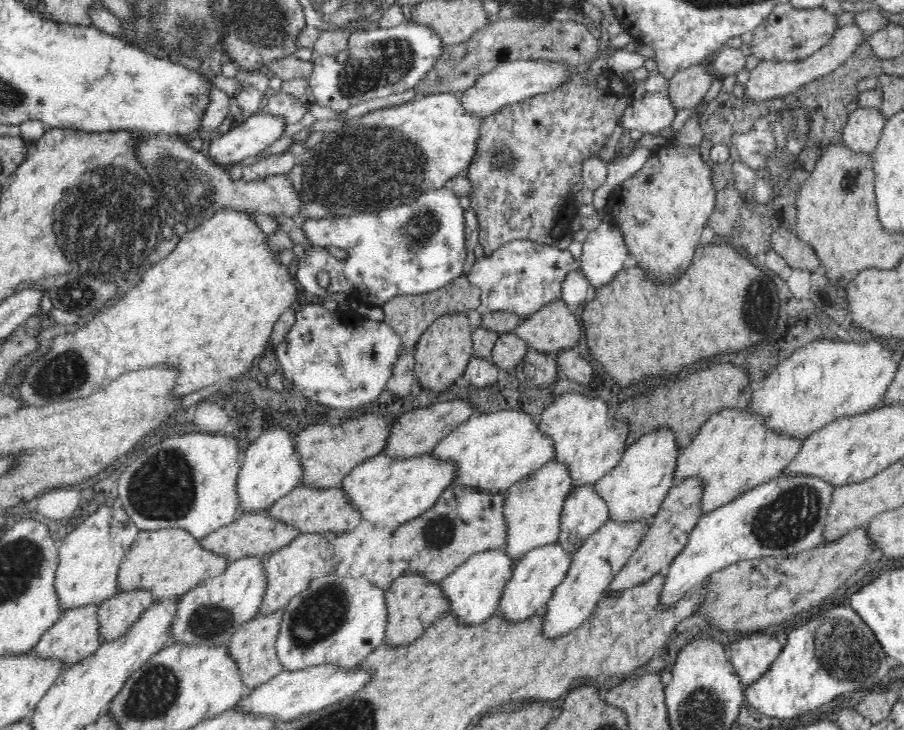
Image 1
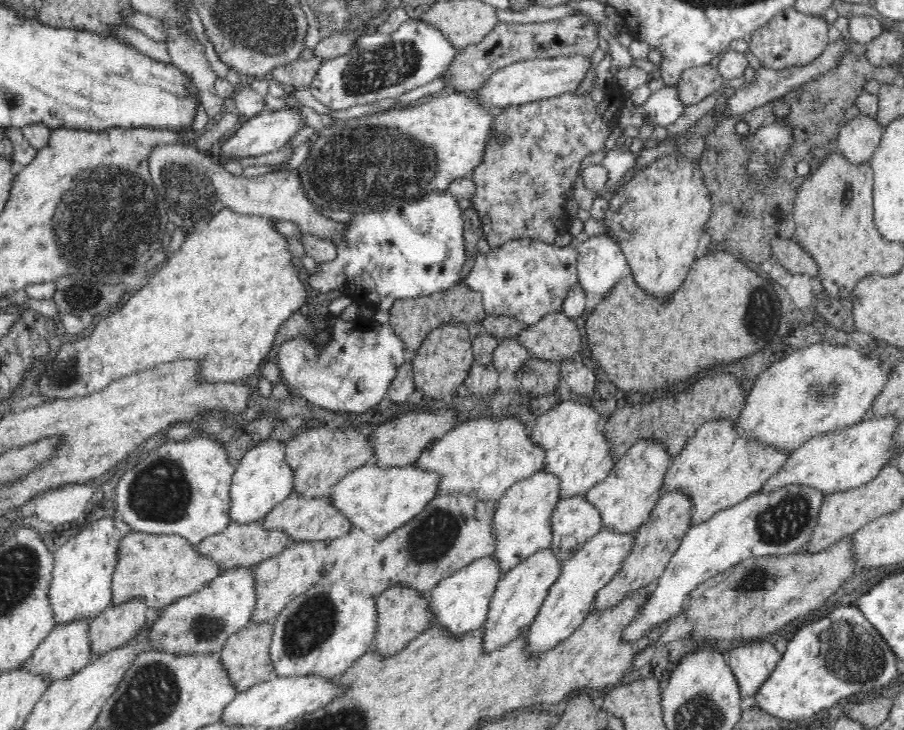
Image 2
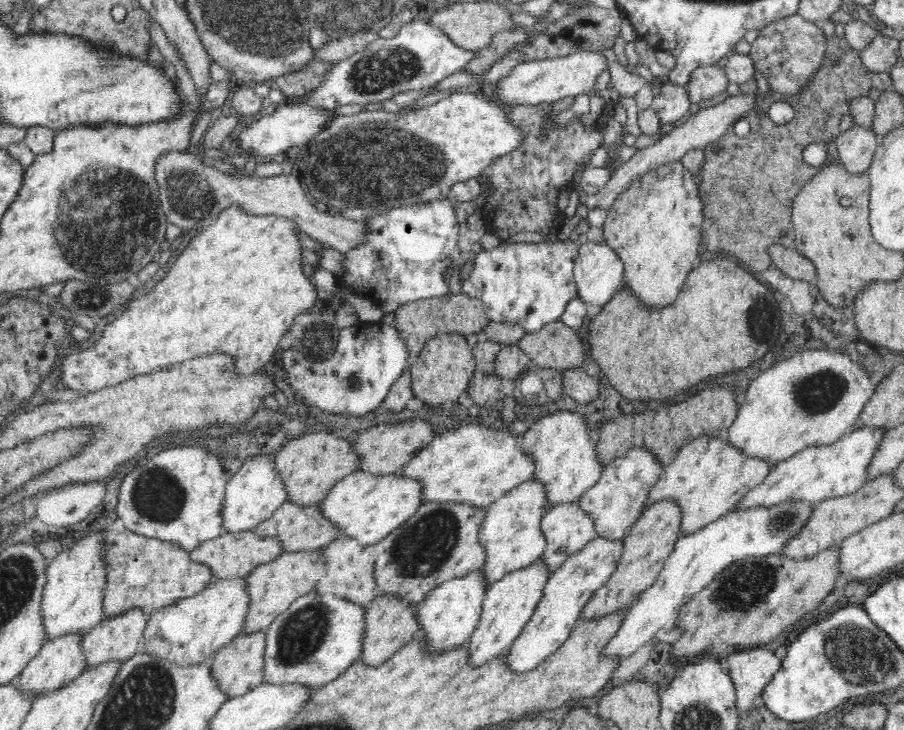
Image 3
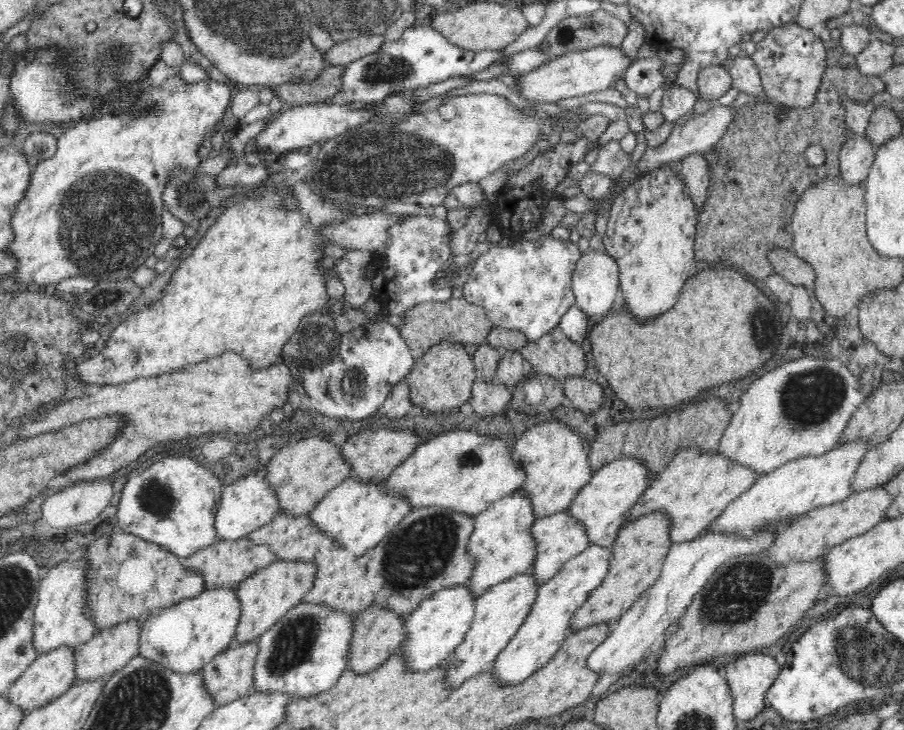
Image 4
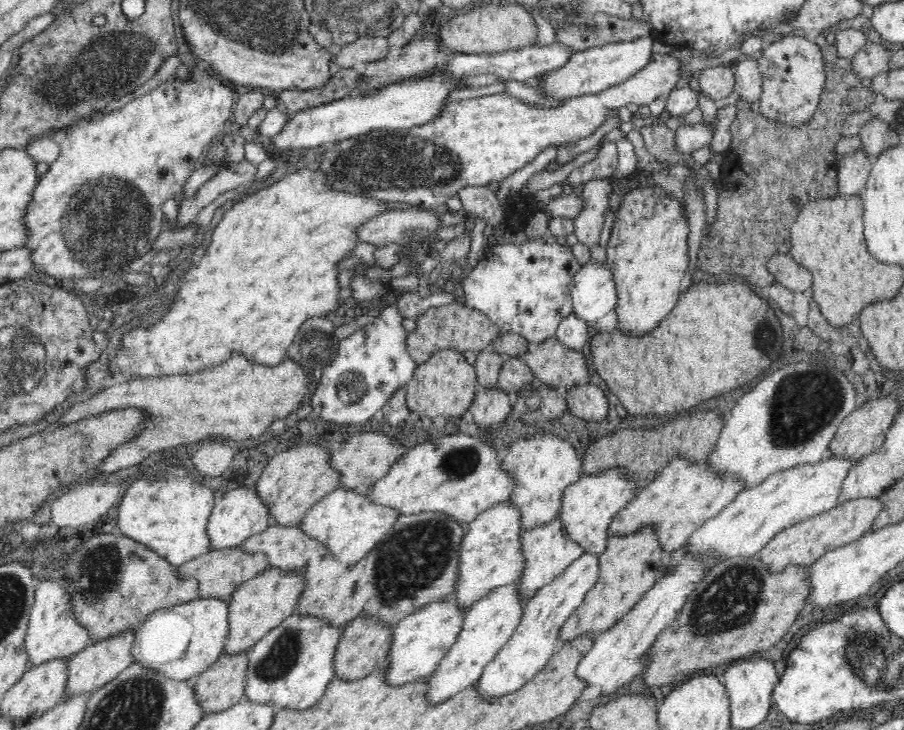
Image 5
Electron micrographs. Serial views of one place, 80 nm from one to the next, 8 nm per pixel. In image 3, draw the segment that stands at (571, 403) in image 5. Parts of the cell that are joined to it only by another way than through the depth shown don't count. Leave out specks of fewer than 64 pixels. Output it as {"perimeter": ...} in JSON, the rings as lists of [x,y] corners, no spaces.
{"perimeter":[[[572,367],[562,370],[563,390],[578,404],[588,404],[598,396],[598,380],[582,370]]]}

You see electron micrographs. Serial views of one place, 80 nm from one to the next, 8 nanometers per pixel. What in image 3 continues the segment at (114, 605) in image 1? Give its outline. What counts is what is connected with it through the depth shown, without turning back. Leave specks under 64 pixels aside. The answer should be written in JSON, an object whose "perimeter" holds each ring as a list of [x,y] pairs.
{"perimeter":[[[130,607],[117,615],[104,616],[98,624],[83,634],[82,652],[86,655],[87,666],[97,665],[108,659],[126,661],[136,652],[140,652],[147,624],[146,612],[142,610],[142,607]]]}

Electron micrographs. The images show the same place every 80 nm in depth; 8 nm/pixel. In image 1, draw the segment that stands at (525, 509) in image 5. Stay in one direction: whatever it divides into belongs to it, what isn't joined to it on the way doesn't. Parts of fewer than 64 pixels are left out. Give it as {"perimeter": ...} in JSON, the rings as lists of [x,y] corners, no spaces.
{"perimeter":[[[582,392],[557,394],[552,404],[546,406],[538,416],[538,425],[556,442],[556,458],[569,466],[574,477],[574,488],[595,484],[620,463],[630,444],[628,418],[614,418],[610,414],[610,404],[606,404],[602,398]]]}

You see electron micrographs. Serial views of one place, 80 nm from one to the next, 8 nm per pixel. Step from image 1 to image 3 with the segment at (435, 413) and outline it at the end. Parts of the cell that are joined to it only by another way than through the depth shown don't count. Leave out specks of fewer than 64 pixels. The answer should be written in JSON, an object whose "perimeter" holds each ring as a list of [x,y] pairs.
{"perimeter":[[[424,417],[368,428],[366,432],[362,432],[360,436],[354,438],[356,440],[355,448],[363,458],[360,470],[377,475],[402,472],[410,460],[413,460],[414,456],[431,444],[437,436],[434,424],[430,420],[424,420]]]}

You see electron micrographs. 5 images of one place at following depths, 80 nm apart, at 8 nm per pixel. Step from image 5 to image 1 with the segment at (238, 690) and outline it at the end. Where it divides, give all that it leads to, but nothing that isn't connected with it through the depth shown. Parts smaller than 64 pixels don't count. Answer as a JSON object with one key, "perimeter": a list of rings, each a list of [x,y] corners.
{"perimeter":[[[285,607],[266,614],[258,612],[248,622],[241,624],[232,631],[233,635],[228,642],[228,647],[230,647],[230,653],[240,665],[242,680],[247,691],[272,680],[275,676],[285,671],[284,663],[278,657],[276,646],[284,610]]]}

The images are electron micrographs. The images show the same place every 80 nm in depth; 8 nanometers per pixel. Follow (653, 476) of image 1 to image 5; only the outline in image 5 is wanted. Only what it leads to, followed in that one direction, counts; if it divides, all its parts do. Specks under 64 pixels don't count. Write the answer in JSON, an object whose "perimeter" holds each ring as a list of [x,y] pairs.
{"perimeter":[[[621,466],[608,468],[600,473],[585,475],[565,493],[563,508],[558,517],[562,517],[562,524],[566,531],[578,543],[582,543],[584,551],[602,553],[606,550],[614,516],[622,509],[626,509],[641,490],[642,486],[636,482],[634,475],[635,472],[630,468],[621,468]]]}

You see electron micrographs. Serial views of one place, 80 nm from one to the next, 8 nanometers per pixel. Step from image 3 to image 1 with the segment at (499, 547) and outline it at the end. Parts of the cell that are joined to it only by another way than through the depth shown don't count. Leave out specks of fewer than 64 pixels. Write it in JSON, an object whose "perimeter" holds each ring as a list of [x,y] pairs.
{"perimeter":[[[558,458],[546,462],[538,471],[519,480],[508,489],[505,513],[509,531],[504,548],[516,562],[533,548],[558,541],[562,512],[573,490],[574,477],[569,466]]]}

